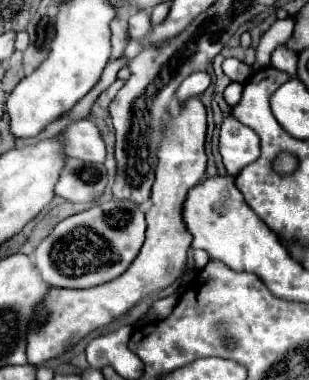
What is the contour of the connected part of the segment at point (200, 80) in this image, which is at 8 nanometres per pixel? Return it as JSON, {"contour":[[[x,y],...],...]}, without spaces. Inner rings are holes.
{"contour":[[[190,75],[190,77],[186,77],[186,79],[180,83],[180,87],[178,87],[178,91],[176,91],[176,97],[178,97],[180,103],[184,103],[184,101],[188,101],[190,97],[200,95],[210,83],[211,78],[208,77],[208,75]]]}

